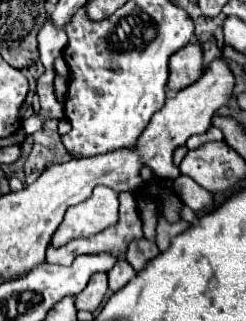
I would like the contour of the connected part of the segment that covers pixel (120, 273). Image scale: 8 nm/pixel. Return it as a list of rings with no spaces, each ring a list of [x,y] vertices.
[[[119,258],[117,264],[107,272],[109,274],[109,288],[113,292],[117,292],[119,288],[123,288],[137,272],[131,268],[131,264],[125,258]]]

